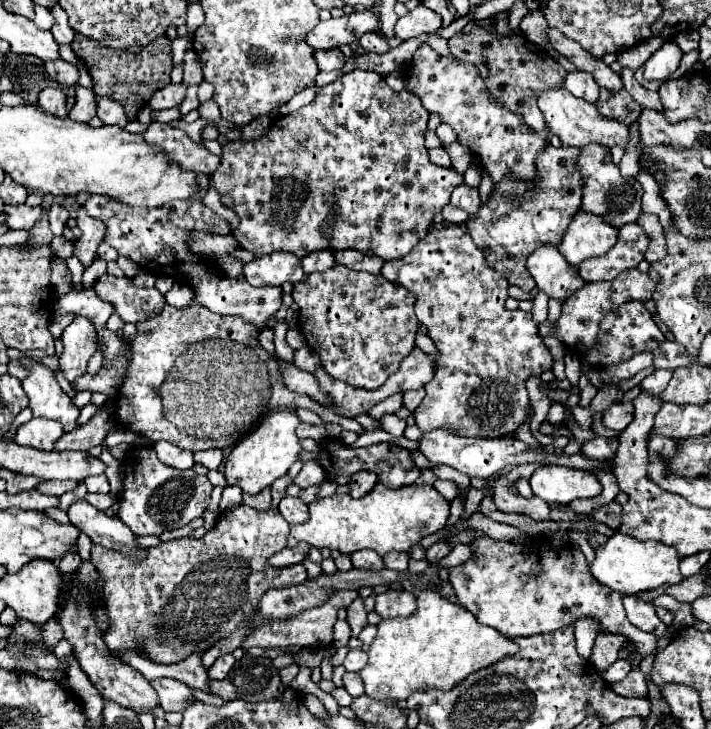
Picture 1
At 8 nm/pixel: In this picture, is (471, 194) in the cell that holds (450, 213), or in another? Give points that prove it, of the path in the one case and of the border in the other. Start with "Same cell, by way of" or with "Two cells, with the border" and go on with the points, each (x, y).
Two cells, with the border (449, 204), (454, 205), (454, 207), (459, 207), (460, 209), (463, 209), (466, 213), (469, 213), (469, 216)

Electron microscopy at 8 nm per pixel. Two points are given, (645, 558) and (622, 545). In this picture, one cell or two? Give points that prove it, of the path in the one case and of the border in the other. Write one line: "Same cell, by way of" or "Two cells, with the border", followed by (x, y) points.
Same cell, by way of (634, 553)

